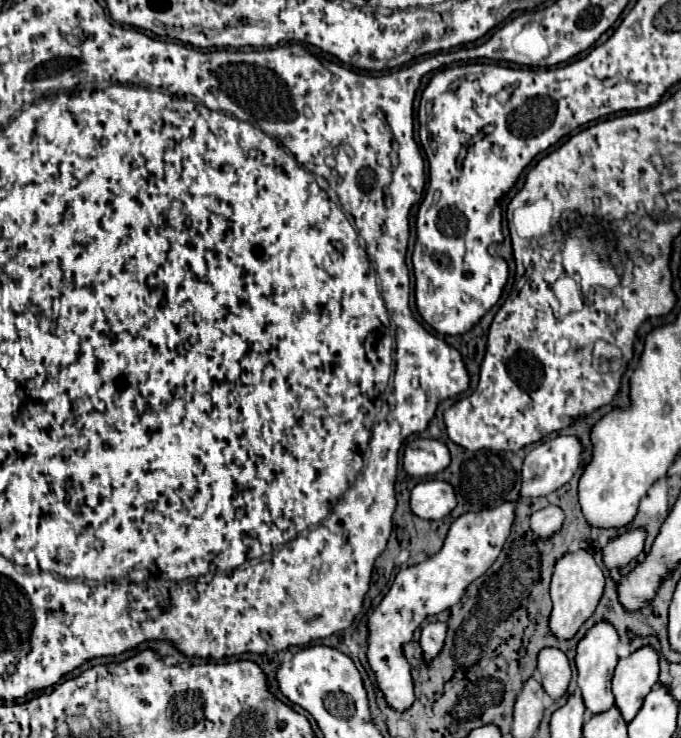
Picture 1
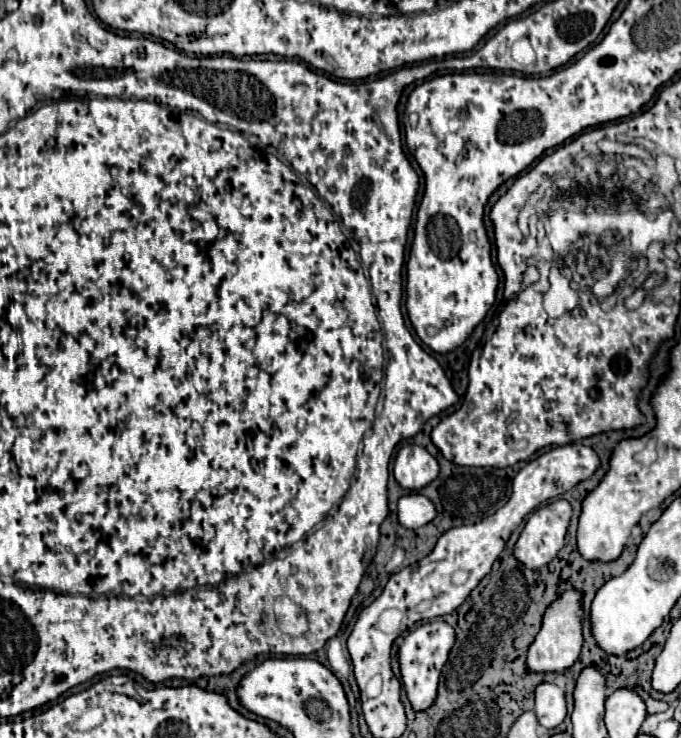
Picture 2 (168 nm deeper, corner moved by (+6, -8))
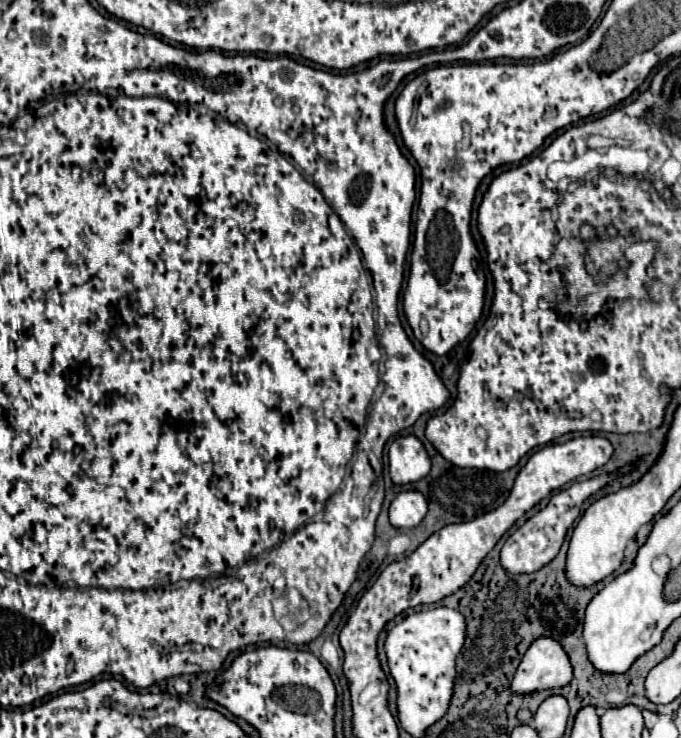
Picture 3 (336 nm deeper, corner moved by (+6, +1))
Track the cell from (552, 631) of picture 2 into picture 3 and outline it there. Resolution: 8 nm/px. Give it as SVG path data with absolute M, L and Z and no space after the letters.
M541 635L525 651L511 685L515 693L529 693L563 687L571 677L571 661L563 645L551 635Z

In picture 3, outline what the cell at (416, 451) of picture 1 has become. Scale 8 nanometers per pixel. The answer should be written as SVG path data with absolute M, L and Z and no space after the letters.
M415 435L397 437L389 447L389 475L393 483L413 483L423 479L431 469L431 459Z

